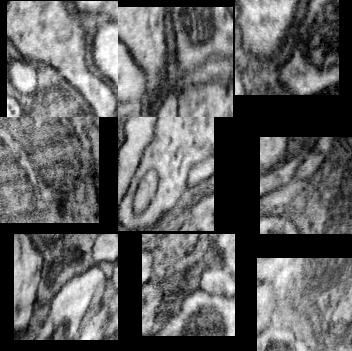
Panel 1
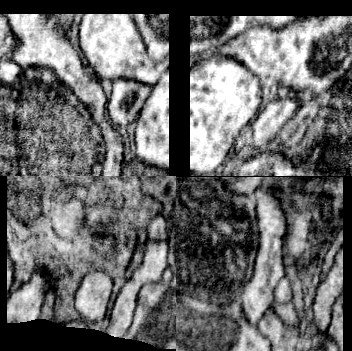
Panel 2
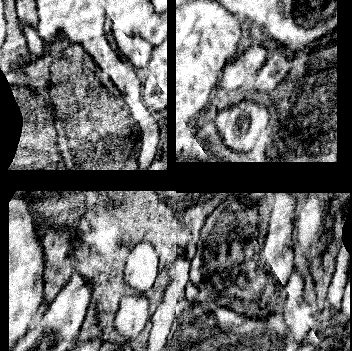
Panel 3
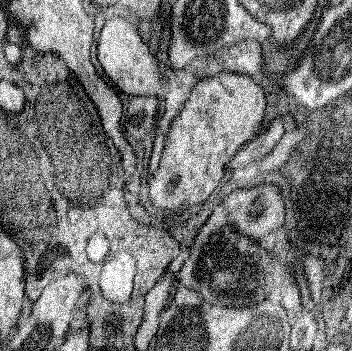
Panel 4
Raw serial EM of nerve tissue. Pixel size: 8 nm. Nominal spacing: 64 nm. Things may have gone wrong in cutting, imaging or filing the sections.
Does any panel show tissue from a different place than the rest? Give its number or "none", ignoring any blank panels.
none

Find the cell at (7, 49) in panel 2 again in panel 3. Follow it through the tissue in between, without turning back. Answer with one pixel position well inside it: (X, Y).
(27, 15)

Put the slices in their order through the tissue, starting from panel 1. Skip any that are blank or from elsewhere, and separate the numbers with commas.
1, 4, 3, 2

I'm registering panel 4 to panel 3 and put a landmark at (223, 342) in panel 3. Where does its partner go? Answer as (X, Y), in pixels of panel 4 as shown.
(217, 345)

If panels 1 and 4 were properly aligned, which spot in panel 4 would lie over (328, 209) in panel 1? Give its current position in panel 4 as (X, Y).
(299, 186)

